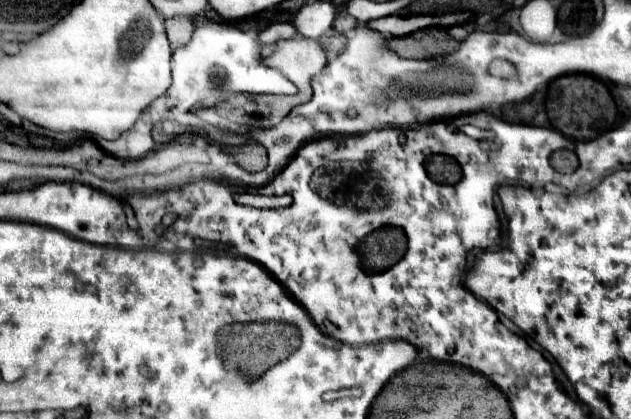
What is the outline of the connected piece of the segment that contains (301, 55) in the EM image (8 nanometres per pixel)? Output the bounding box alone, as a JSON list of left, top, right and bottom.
[264,38,326,122]

